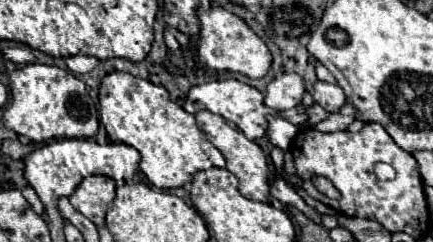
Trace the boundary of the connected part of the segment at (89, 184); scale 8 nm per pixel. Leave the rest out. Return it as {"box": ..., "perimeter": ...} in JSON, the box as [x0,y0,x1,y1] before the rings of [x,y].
{"box":[69,176,115,226],"perimeter":[[[87,176],[77,190],[69,196],[69,202],[95,226],[105,226],[105,212],[115,198],[115,182],[107,176]]]}

